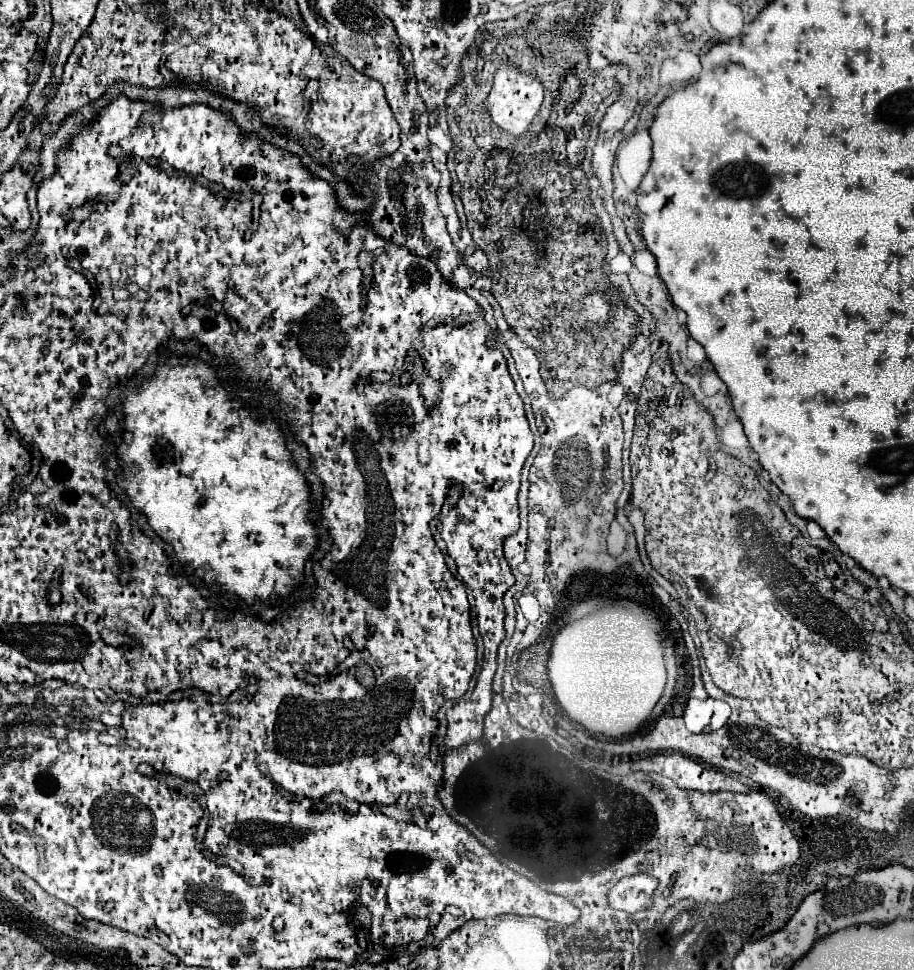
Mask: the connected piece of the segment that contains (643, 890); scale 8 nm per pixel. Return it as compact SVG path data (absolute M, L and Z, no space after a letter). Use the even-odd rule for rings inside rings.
M649 874L625 876L607 892L607 904L615 910L635 914L653 906L653 892L657 890L659 880Z

